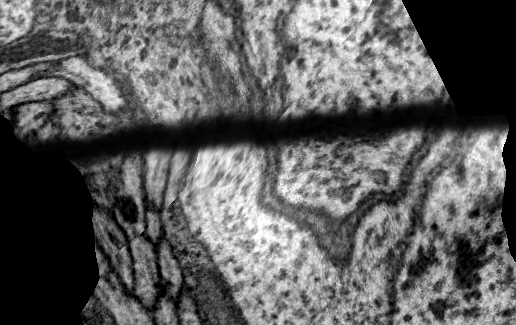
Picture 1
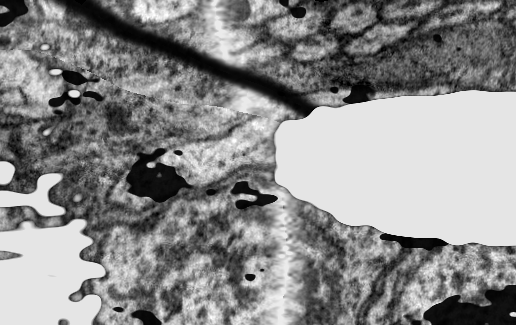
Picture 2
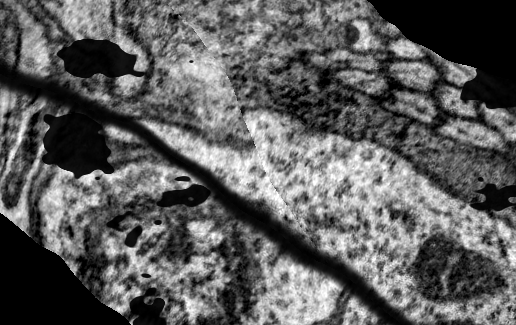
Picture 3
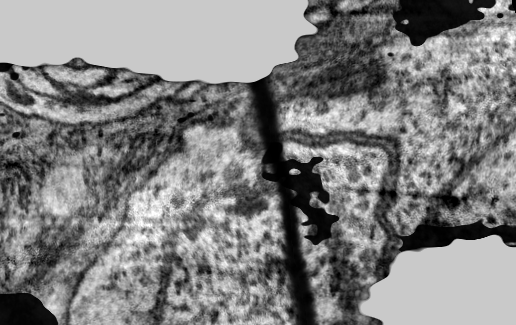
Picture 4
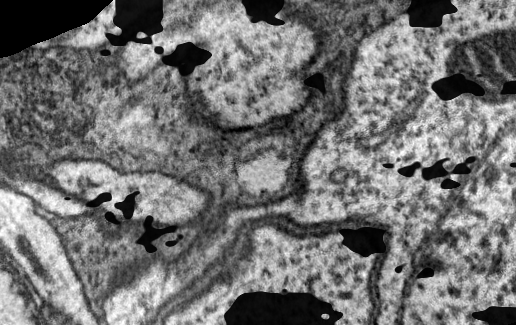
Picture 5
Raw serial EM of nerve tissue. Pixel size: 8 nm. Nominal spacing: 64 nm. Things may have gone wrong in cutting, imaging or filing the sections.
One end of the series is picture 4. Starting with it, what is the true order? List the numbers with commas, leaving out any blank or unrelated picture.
4, 1, 2, 3, 5

